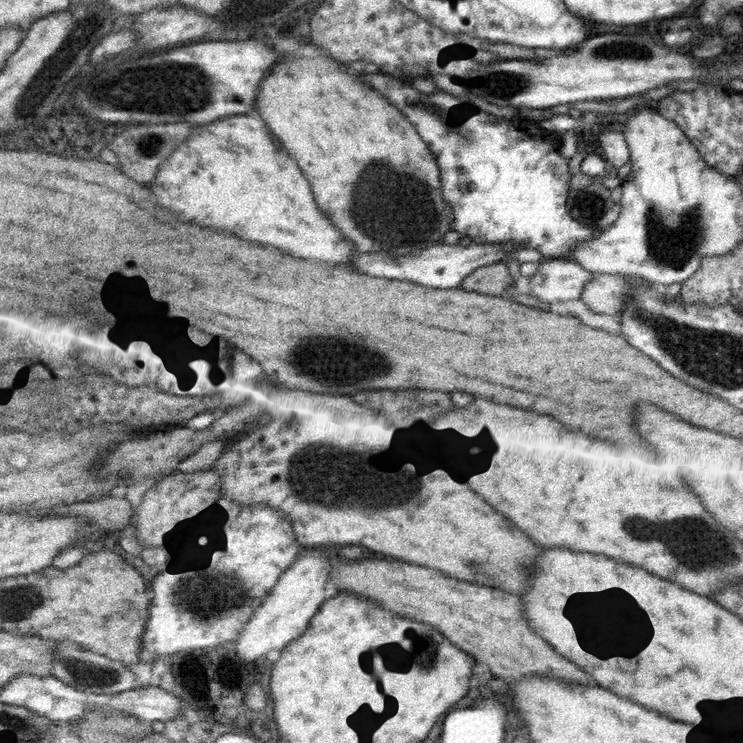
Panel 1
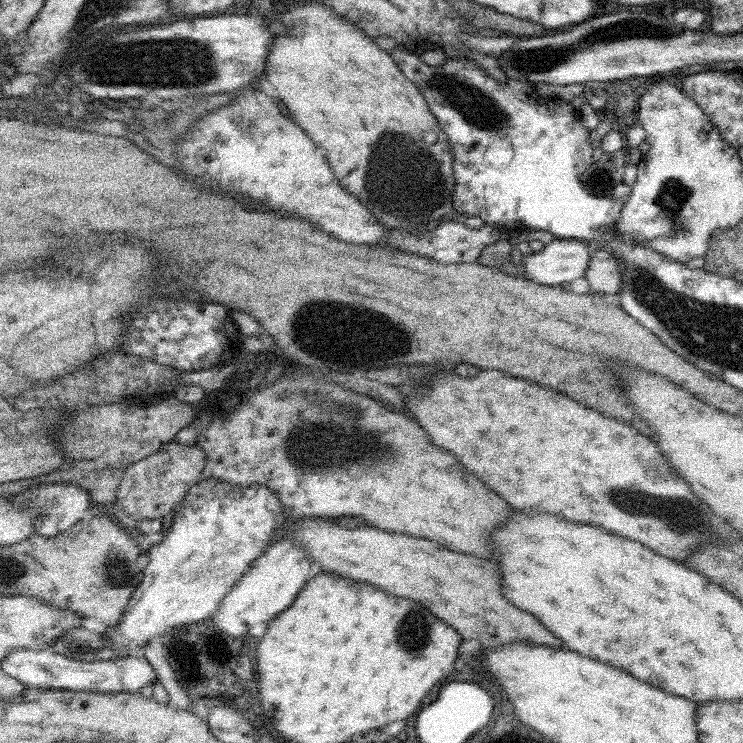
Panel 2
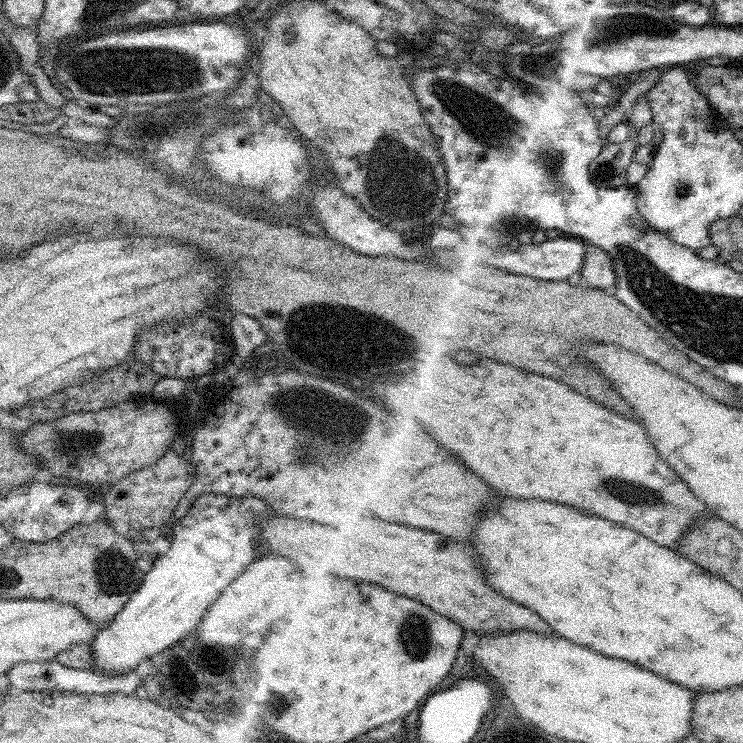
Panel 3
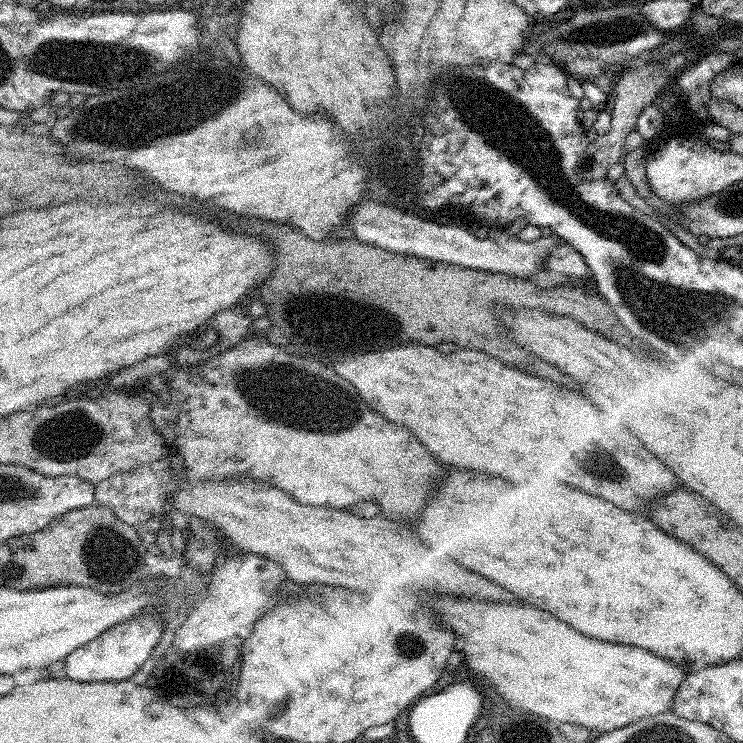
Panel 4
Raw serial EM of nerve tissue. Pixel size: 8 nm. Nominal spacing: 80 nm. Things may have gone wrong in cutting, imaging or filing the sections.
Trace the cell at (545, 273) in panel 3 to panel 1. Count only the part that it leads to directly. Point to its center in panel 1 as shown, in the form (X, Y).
(558, 280)

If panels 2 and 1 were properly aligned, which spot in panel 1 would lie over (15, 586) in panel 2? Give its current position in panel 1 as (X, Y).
(24, 618)

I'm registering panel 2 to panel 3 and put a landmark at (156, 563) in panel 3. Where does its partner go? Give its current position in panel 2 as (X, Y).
(159, 557)

